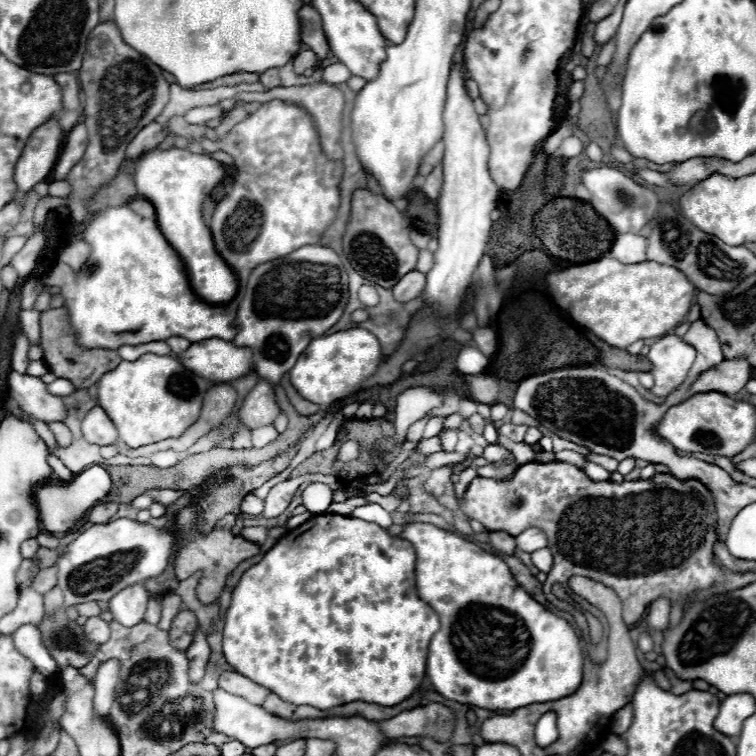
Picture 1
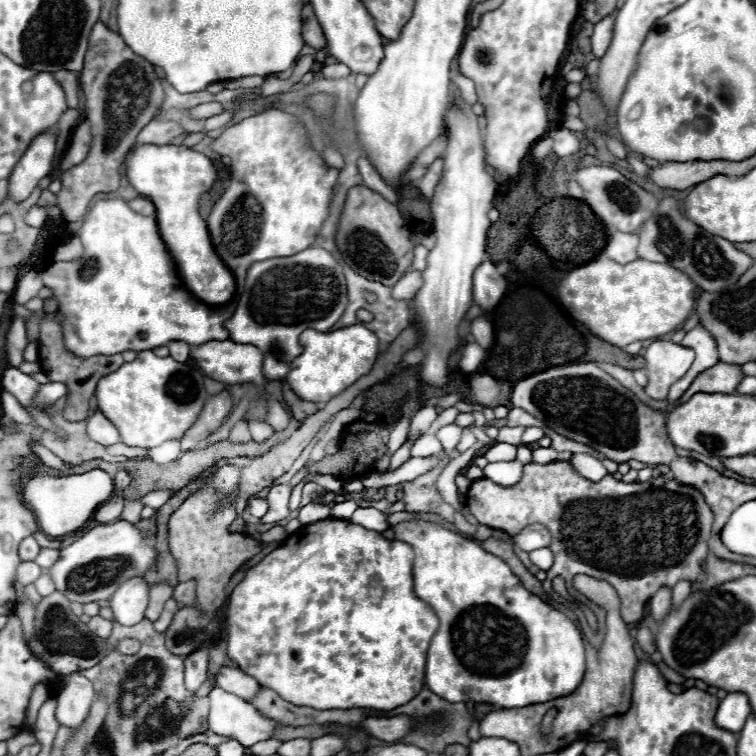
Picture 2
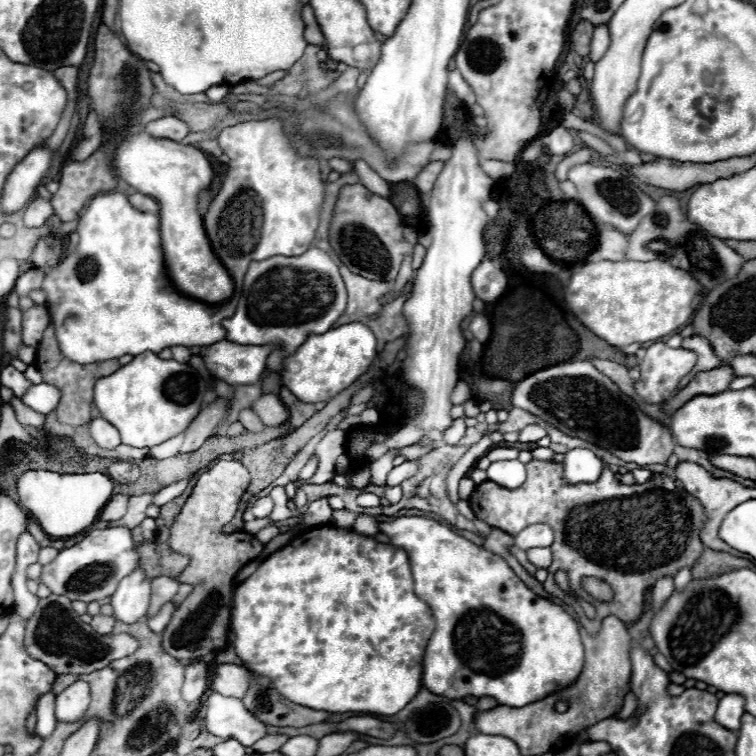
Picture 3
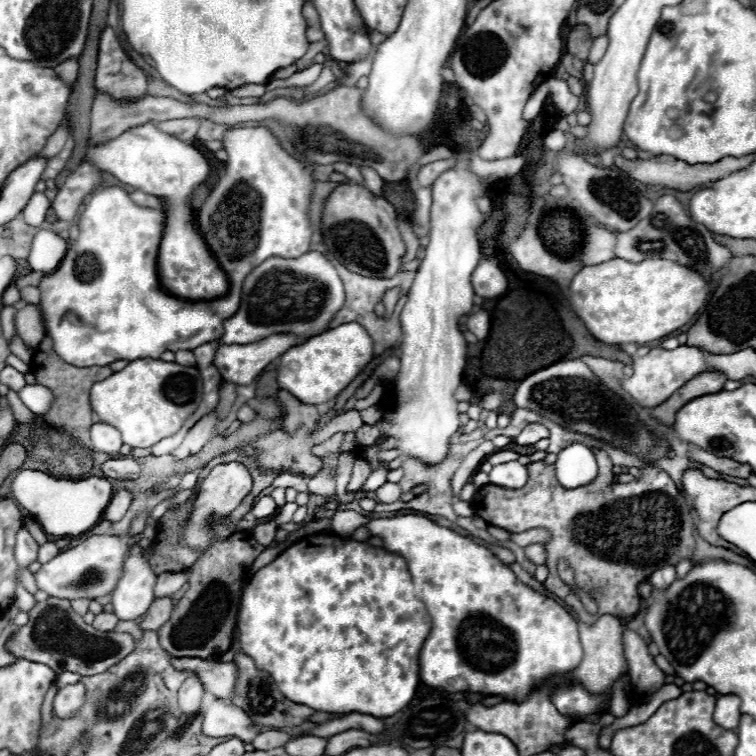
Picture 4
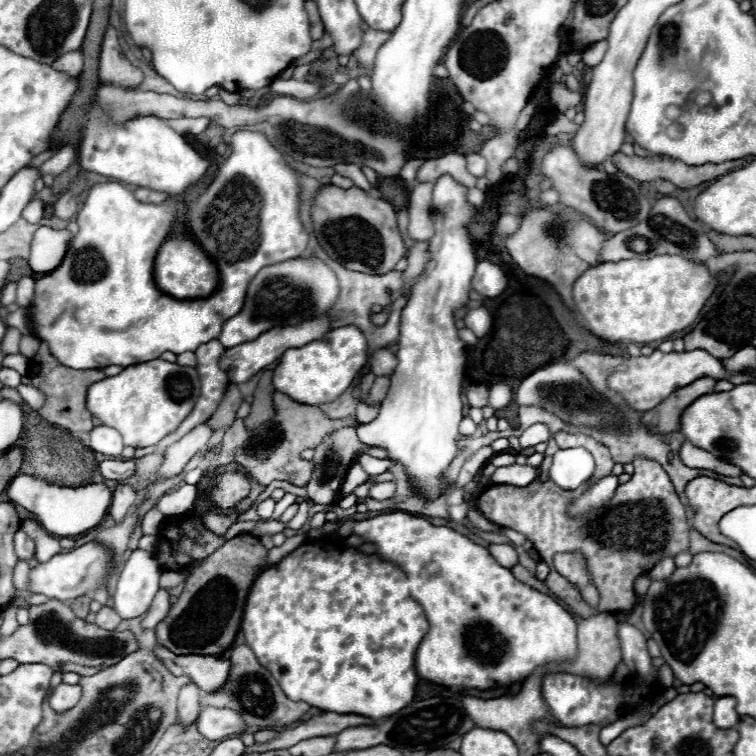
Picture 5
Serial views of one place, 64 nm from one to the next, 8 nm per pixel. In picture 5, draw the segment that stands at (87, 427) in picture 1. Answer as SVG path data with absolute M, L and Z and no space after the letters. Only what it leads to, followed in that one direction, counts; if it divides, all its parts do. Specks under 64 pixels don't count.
M96 426L90 432L90 448L94 452L100 452L100 454L106 454L112 458L120 458L124 444L122 444L122 436L116 430L112 430L108 426Z

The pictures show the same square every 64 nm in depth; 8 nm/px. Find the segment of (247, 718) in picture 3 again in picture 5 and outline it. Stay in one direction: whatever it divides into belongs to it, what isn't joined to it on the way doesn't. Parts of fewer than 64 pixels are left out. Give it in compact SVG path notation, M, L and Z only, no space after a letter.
M204 708L198 714L196 720L198 732L206 738L206 740L224 740L230 734L242 734L246 732L246 724L242 722L240 714L236 714L234 710L228 708Z

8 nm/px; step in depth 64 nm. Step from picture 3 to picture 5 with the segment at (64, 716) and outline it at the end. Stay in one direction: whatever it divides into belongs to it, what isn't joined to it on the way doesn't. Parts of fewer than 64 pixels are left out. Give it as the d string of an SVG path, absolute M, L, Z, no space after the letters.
M60 684L60 686L56 686L56 688L48 694L48 704L50 704L52 710L56 710L56 712L66 712L66 710L70 710L72 706L78 704L80 696L82 696L82 688L80 688L78 684L76 684L76 686L72 686L72 684Z

